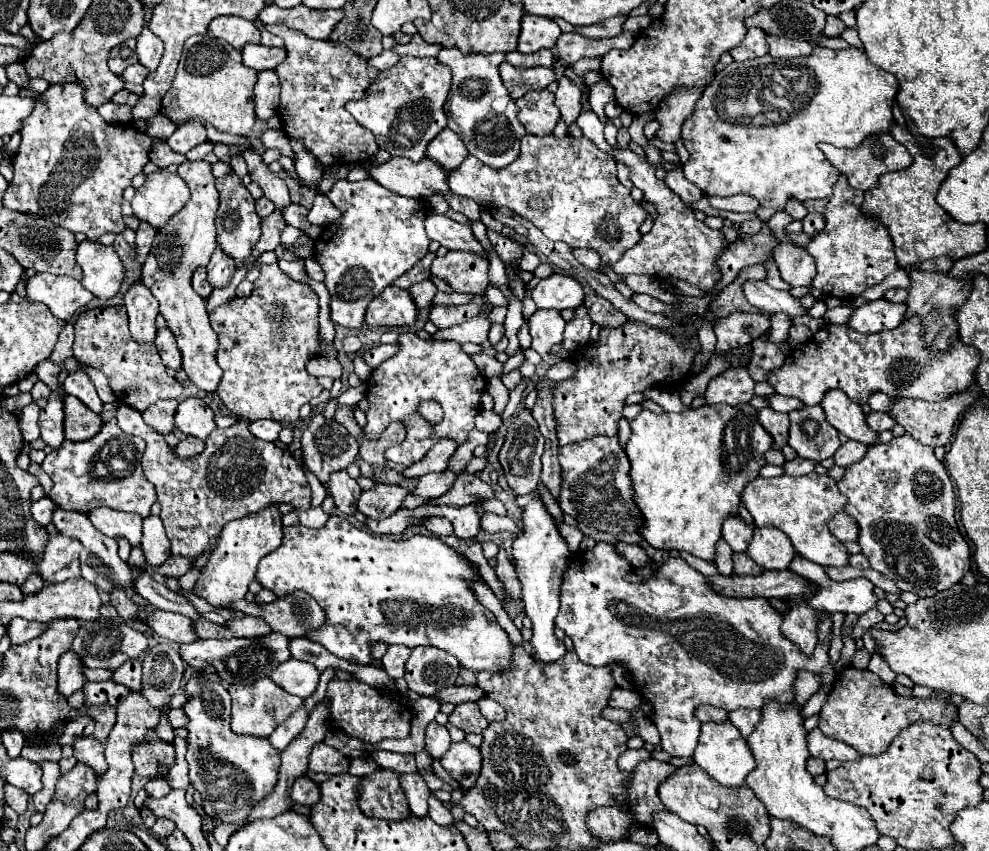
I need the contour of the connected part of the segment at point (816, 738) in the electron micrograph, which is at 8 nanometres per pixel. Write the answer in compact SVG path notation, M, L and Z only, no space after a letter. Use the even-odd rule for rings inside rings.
M818 728L808 732L808 752L814 758L824 758L824 760L836 758L840 762L862 758L860 752L856 752L854 748L848 748L848 744L844 744L844 742L838 742L838 740L824 736Z

